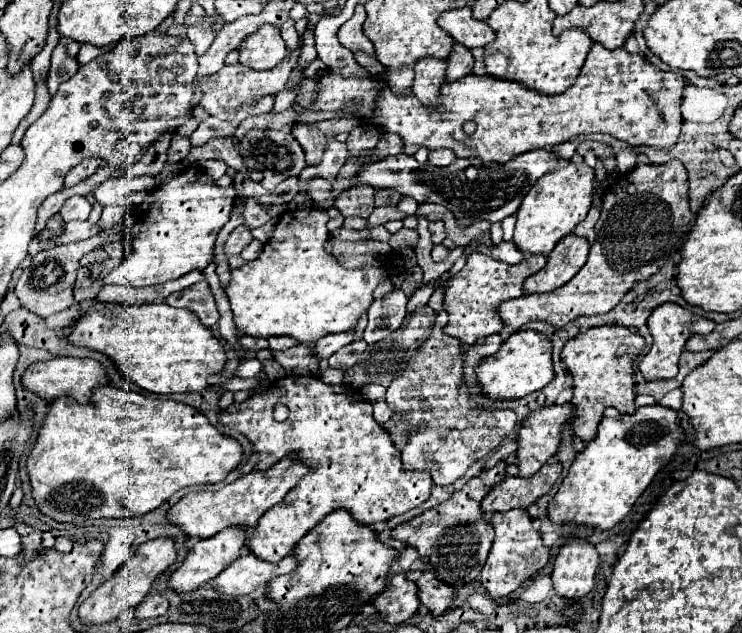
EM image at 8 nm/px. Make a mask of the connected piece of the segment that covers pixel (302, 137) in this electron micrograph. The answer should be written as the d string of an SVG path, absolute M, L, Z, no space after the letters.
M294 125L292 127L292 135L296 137L296 141L302 145L302 149L306 151L306 161L308 165L318 165L326 147L326 139L322 135L320 129L316 129L314 125Z

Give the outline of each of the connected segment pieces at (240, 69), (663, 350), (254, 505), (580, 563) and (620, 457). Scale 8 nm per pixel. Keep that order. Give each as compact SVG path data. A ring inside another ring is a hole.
M288 57L284 59L284 63L280 67L274 67L270 71L256 71L256 69L248 69L240 63L236 65L226 65L222 67L218 73L210 75L210 79L202 81L202 91L204 91L204 97L200 101L200 105L214 117L218 119L232 119L236 117L236 111L240 105L248 105L248 103L254 103L258 99L262 99L264 95L270 95L270 93L278 93L282 89L286 89L286 83L288 83L288 77L292 73L292 67L288 65Z
M662 303L658 305L652 315L648 317L648 329L654 337L654 345L652 349L646 353L646 357L640 359L640 373L644 375L644 379L670 379L678 373L678 357L684 351L684 345L688 341L690 335L708 335L712 329L716 327L714 321L704 319L692 311L688 311L686 307L678 305L678 303Z
M288 453L284 459L274 463L266 471L250 471L236 479L234 483L218 489L218 491L192 491L184 495L170 511L168 519L174 525L180 525L188 537L212 537L226 527L254 527L258 519L276 503L284 499L284 495L310 471L310 467L298 459L296 453Z
M570 539L560 547L552 581L554 591L560 597L584 597L594 587L594 575L598 569L596 547L586 539Z
M664 405L638 407L634 415L622 415L614 407L604 411L598 435L574 459L560 489L548 503L554 523L584 523L612 529L620 523L650 485L654 475L676 455L684 437L678 411Z

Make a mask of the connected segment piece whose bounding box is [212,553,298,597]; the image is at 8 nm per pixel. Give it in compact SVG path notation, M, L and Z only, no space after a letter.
M252 553L238 557L232 565L228 565L214 581L212 585L216 591L226 595L248 595L256 589L266 587L274 577L286 575L296 569L296 557L286 555L280 563L268 563Z

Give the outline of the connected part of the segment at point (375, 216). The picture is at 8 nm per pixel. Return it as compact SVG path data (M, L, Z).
M376 207L372 211L372 215L368 217L368 229L376 227L376 225L384 225L384 223L388 223L392 219L404 219L404 217L406 215L400 213L398 209L394 209L394 207Z

